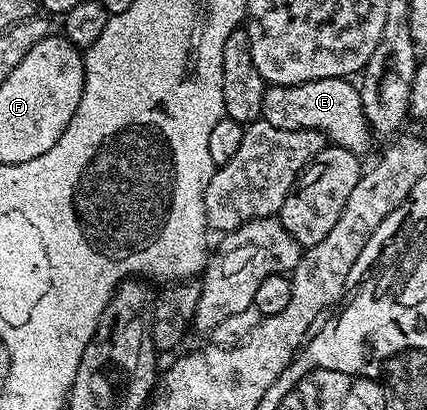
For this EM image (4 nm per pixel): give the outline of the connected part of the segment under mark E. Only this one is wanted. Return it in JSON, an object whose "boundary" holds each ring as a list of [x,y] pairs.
{"boundary":[[[347,78],[309,80],[288,86],[268,85],[263,101],[262,121],[273,124],[273,128],[319,130],[334,145],[360,156],[366,155],[373,139],[373,131],[363,111],[356,83]]]}

